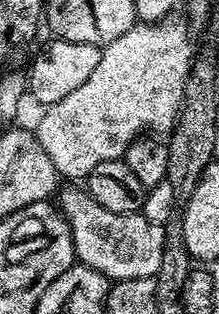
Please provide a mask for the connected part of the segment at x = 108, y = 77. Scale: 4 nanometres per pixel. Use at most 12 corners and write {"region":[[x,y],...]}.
{"region":[[137,24],[33,133],[64,179],[170,135],[191,39]]}

